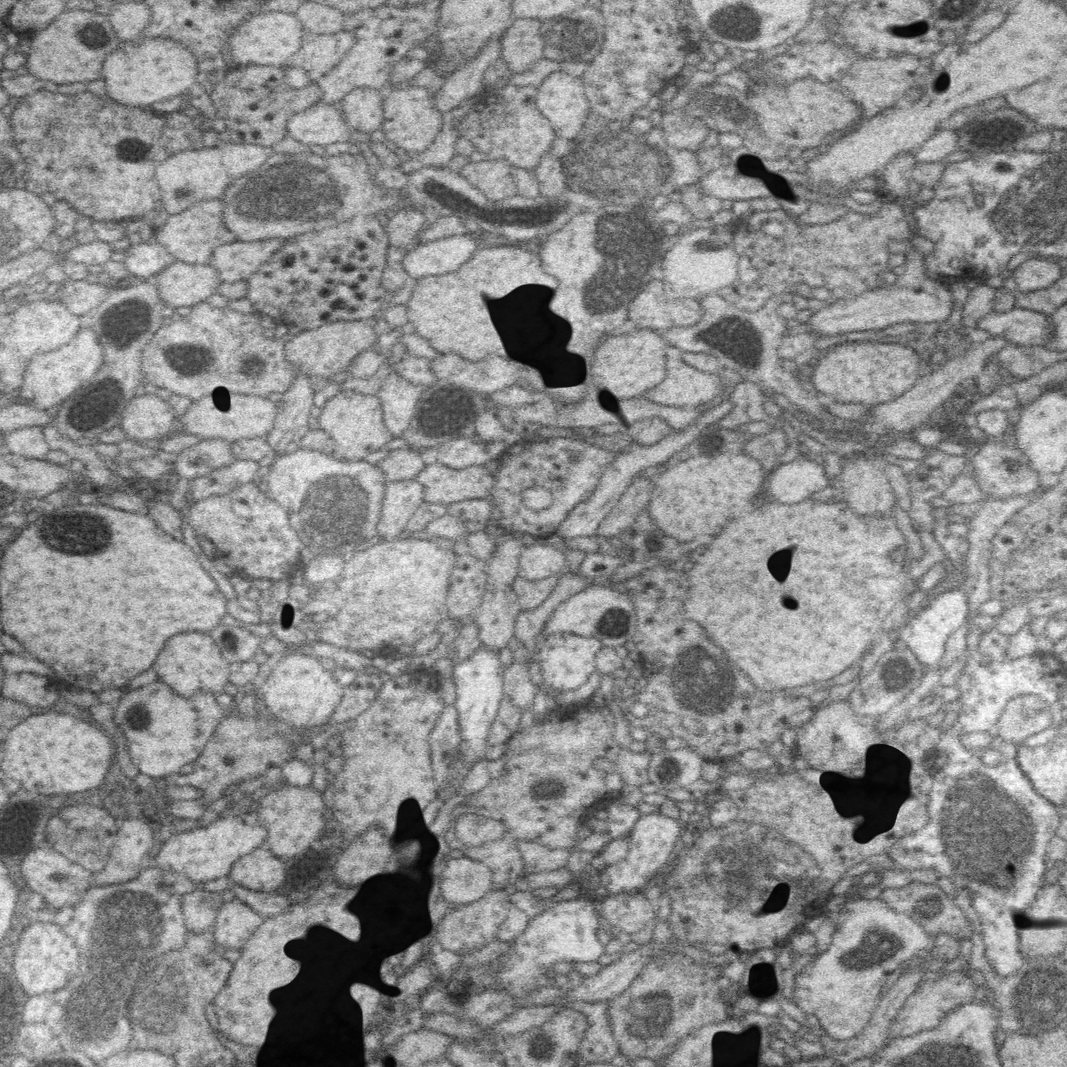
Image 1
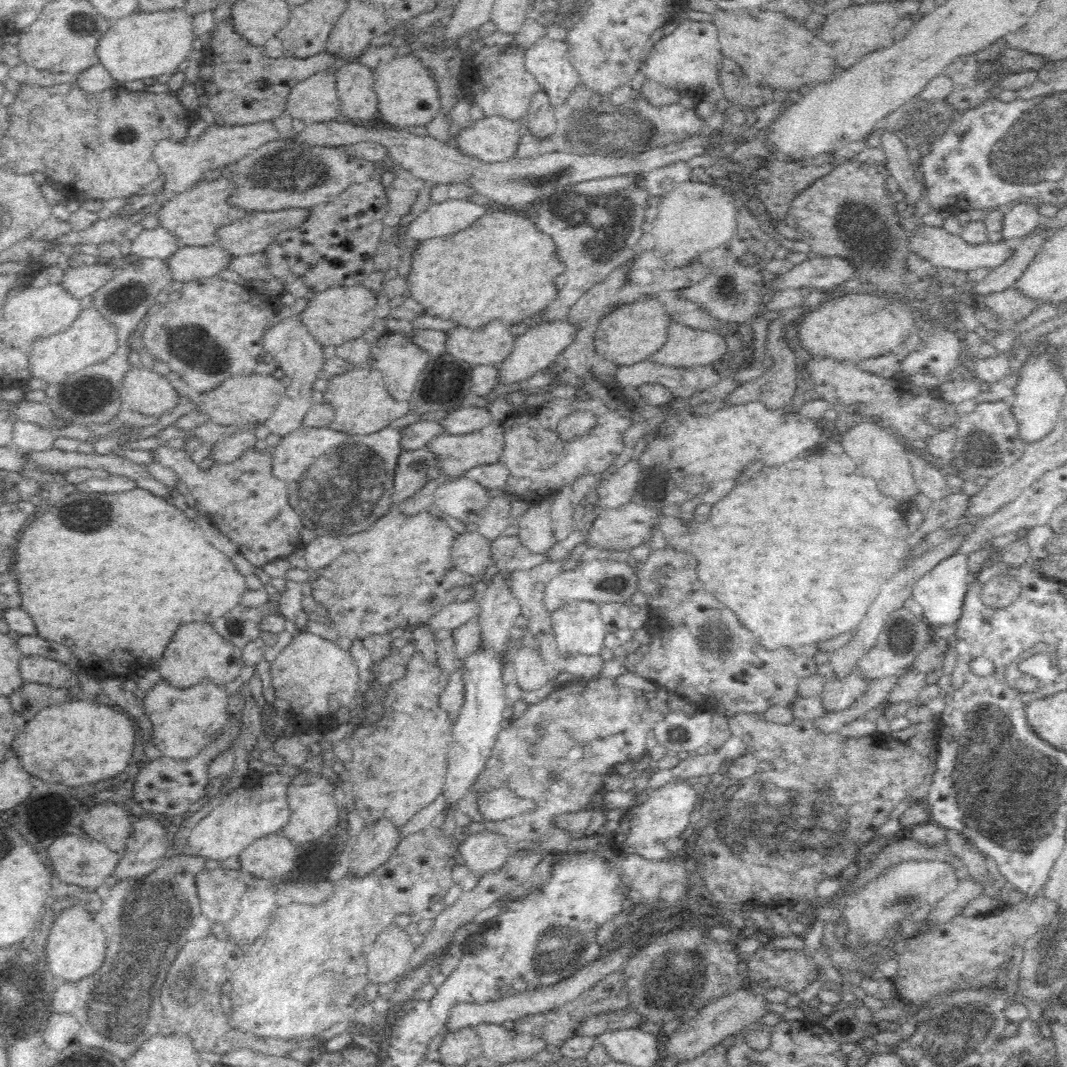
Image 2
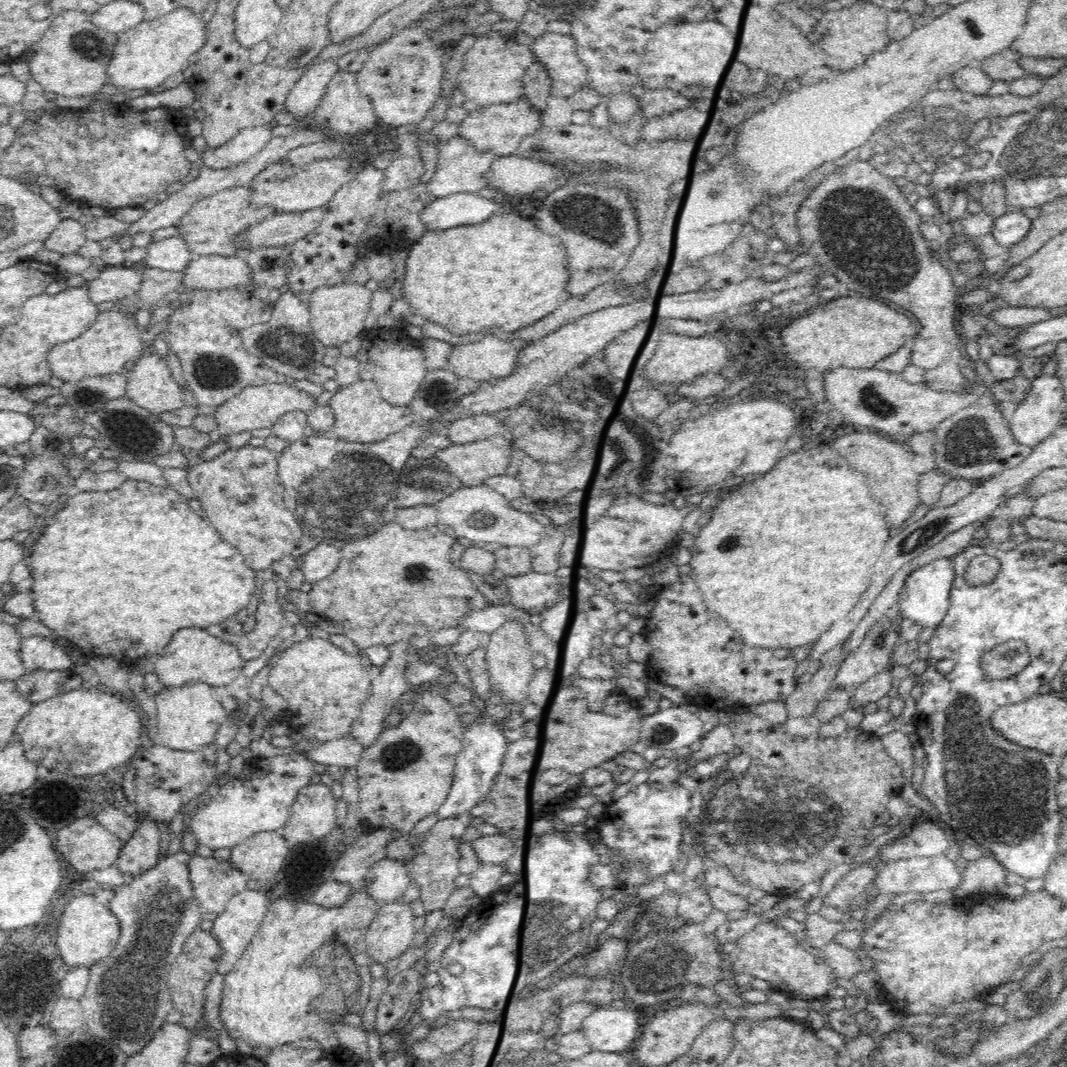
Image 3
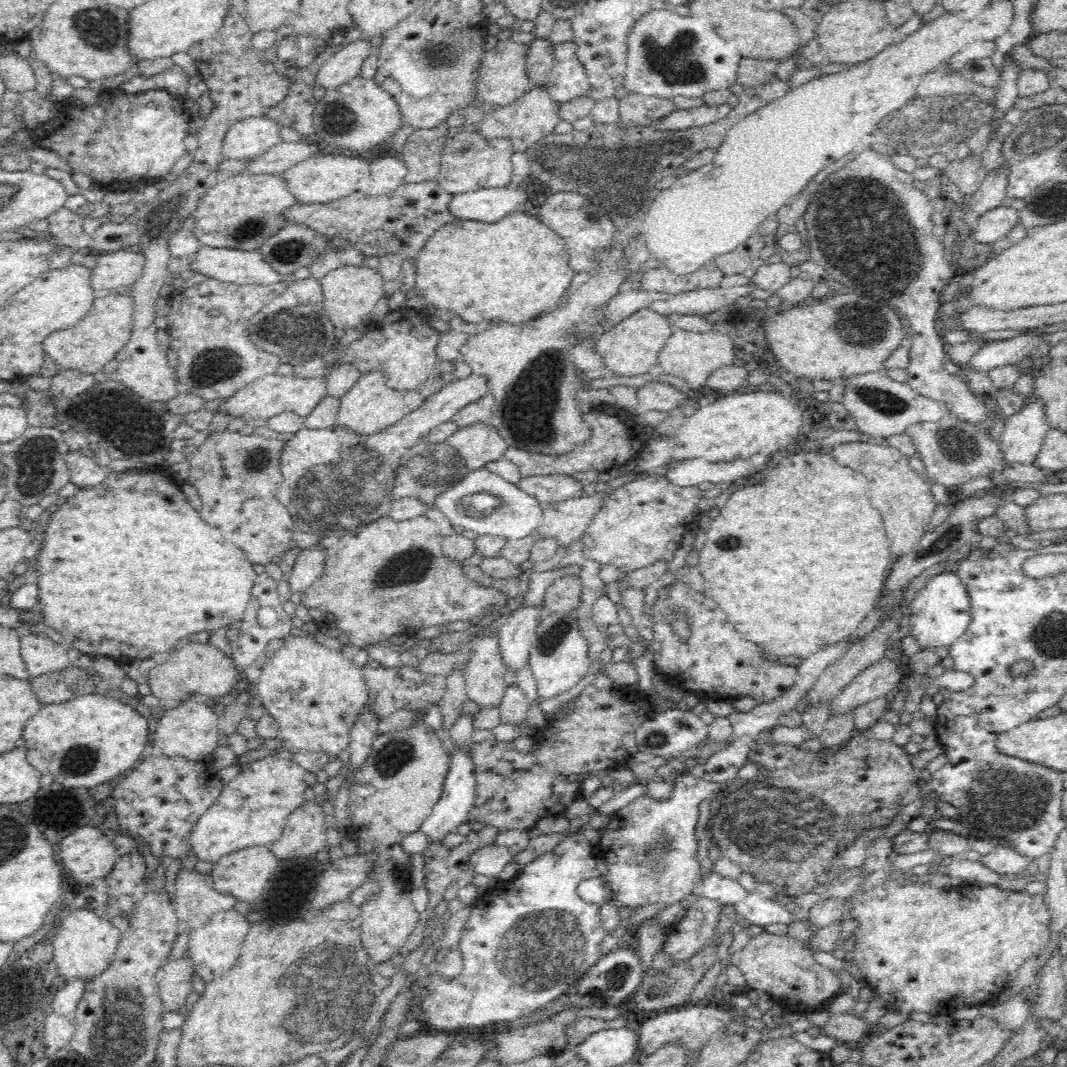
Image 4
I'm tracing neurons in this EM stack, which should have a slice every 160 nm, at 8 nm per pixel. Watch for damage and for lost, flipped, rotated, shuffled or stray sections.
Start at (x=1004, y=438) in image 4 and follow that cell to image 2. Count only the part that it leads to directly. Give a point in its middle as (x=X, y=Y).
(x=1039, y=393)

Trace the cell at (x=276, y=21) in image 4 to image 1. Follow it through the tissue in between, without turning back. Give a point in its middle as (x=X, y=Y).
(x=269, y=39)

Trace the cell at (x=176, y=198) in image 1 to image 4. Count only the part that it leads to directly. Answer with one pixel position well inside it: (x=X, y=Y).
(x=248, y=138)

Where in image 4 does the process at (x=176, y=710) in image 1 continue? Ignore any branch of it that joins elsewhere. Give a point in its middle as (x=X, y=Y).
(x=192, y=731)

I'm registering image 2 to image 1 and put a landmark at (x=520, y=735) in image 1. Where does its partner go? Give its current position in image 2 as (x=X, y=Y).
(x=536, y=702)

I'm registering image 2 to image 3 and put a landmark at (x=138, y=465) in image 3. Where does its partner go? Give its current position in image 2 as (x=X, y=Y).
(x=129, y=463)

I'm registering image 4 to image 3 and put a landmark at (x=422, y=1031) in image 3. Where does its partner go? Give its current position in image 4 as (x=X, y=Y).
(x=421, y=1041)

